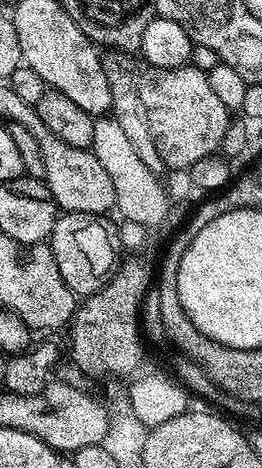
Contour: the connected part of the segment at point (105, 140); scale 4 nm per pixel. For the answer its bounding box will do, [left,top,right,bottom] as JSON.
[92,117,171,229]

